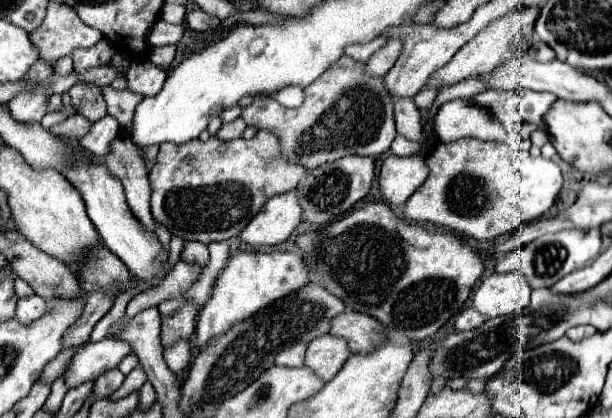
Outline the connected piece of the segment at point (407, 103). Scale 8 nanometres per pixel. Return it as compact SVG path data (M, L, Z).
M398 98L394 106L394 118L396 118L396 130L408 140L420 142L422 136L422 118L412 98Z

